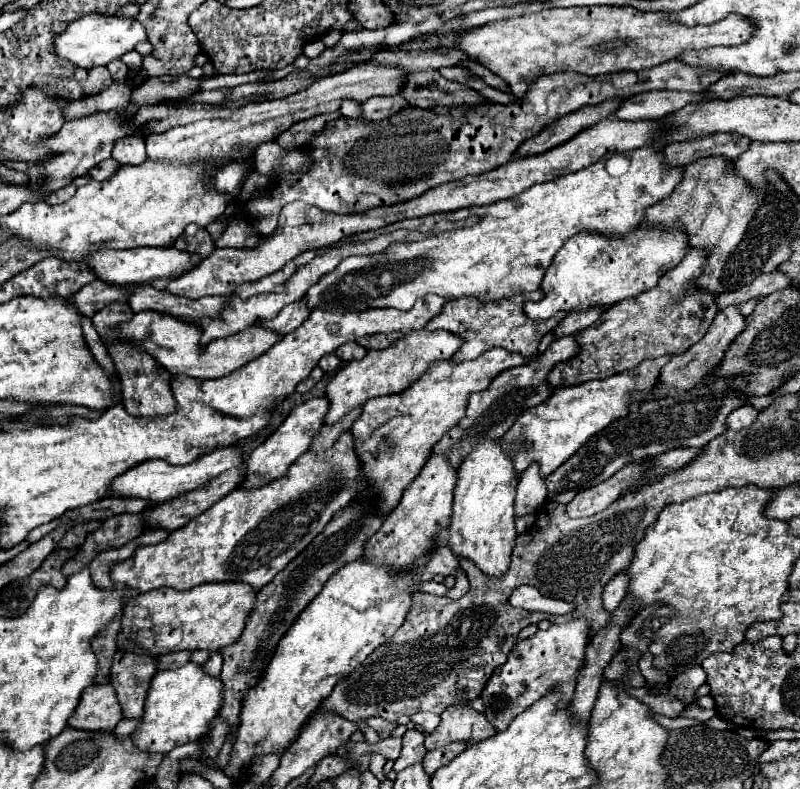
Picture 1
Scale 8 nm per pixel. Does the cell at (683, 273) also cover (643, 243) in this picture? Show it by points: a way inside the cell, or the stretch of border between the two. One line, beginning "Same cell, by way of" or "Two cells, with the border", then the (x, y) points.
Two cells, with the border (642, 292), (655, 288), (658, 285), (658, 280), (672, 270), (672, 268), (675, 268), (684, 259), (689, 249)

